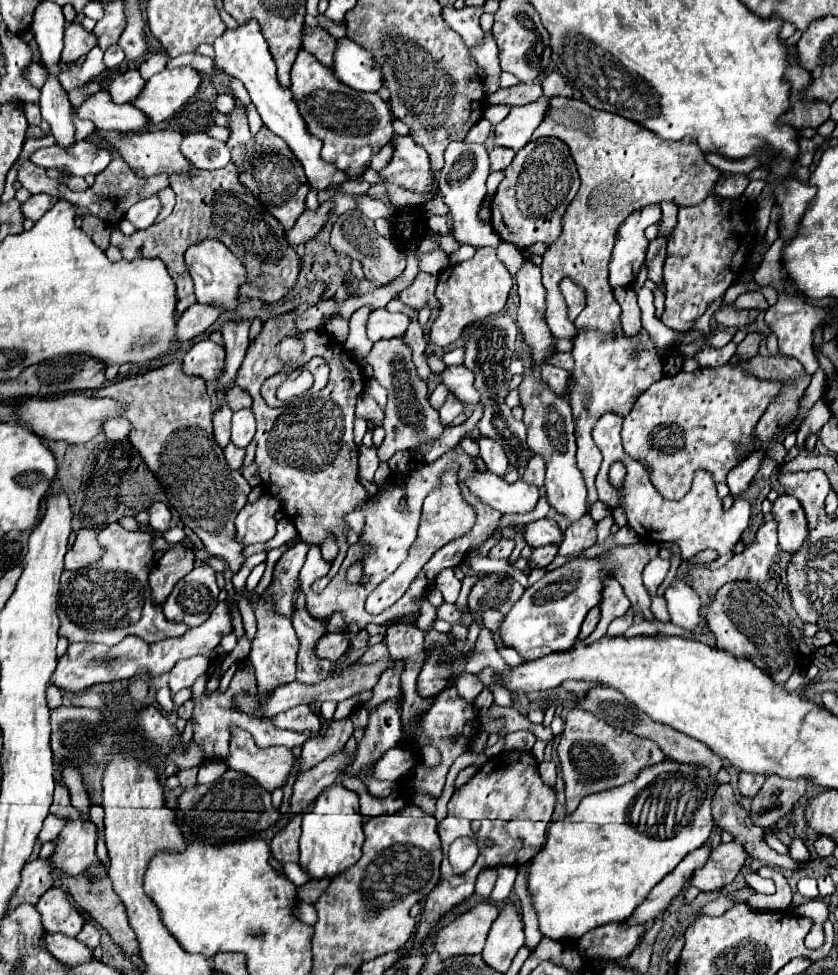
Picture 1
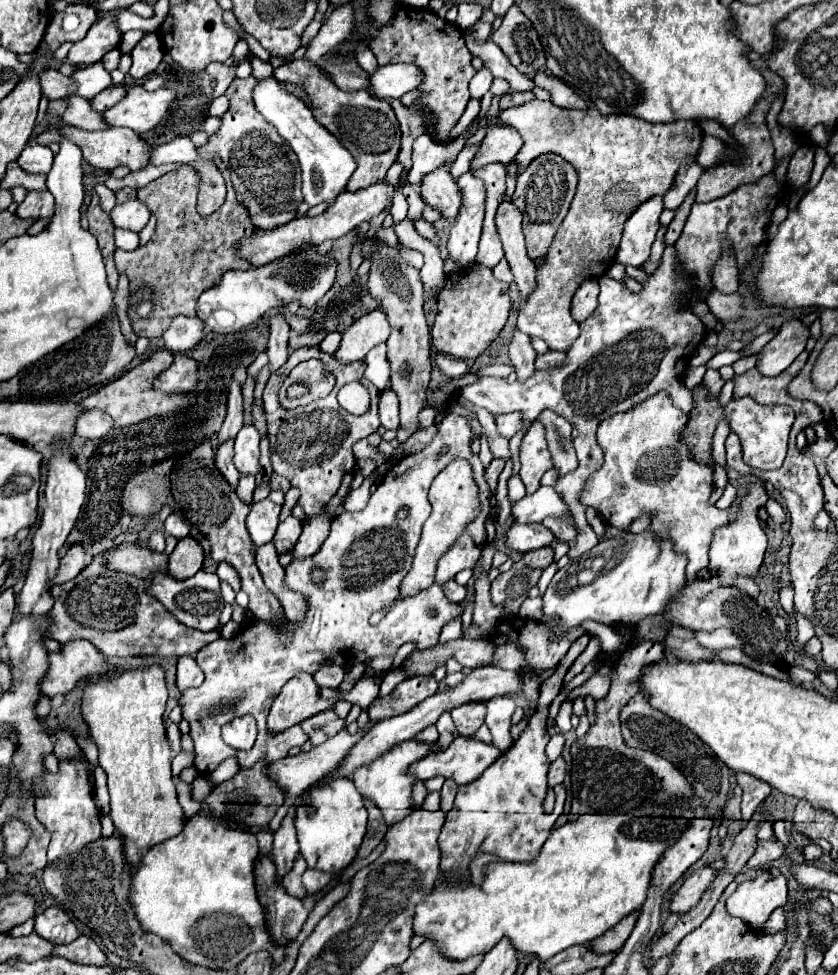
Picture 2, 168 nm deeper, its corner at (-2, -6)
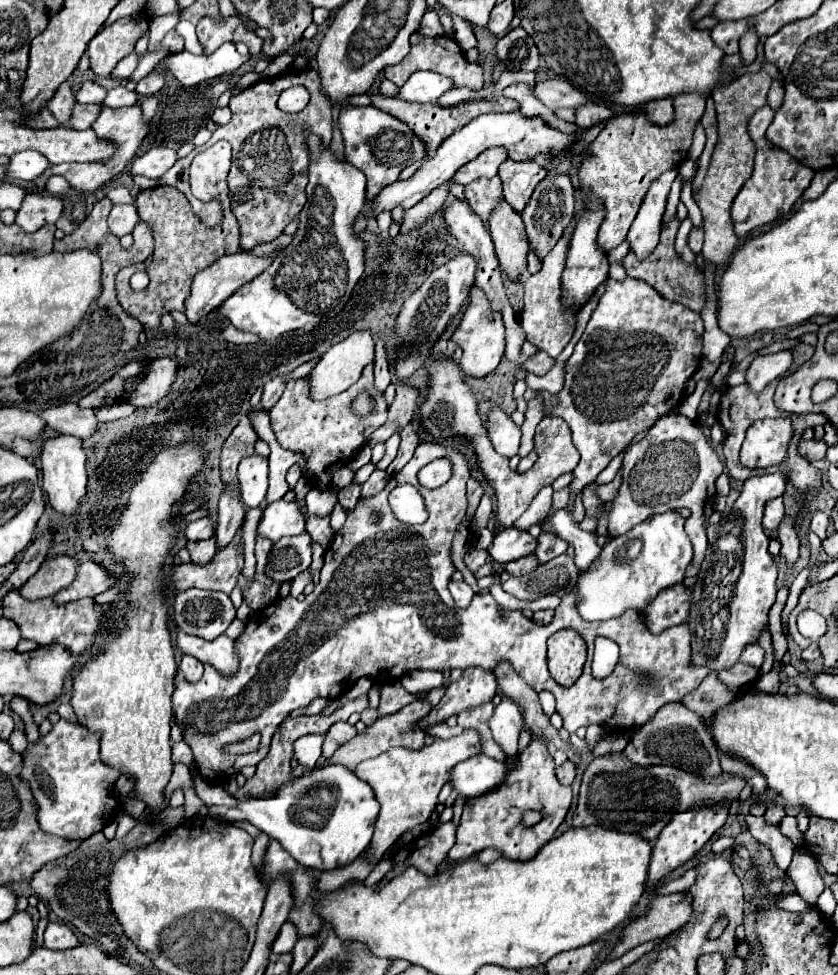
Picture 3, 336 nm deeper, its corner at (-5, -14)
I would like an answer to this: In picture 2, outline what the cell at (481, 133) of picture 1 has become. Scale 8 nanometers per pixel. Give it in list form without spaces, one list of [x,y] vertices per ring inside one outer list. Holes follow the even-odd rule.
[[[466,146],[466,148],[458,154],[458,158],[454,160],[454,164],[450,166],[450,174],[452,174],[452,178],[458,178],[458,176],[462,176],[464,172],[470,170],[470,162],[472,162],[476,150],[478,150],[478,146]]]

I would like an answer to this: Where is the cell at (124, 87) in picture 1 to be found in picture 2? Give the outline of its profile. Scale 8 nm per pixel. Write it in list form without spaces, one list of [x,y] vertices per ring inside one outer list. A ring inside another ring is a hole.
[[[110,86],[110,88],[106,88],[106,90],[100,92],[100,94],[96,94],[96,96],[90,100],[92,110],[104,112],[104,110],[112,108],[114,104],[118,104],[118,102],[124,98],[124,94],[126,94],[126,86]]]

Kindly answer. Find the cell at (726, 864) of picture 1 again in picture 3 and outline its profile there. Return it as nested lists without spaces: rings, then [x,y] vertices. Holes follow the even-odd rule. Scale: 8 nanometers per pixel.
[[[675,892],[667,896],[657,896],[651,900],[649,910],[643,918],[633,920],[621,934],[619,942],[615,944],[613,952],[609,958],[617,958],[625,954],[627,950],[655,940],[655,938],[665,938],[667,934],[675,932],[683,924],[689,922],[691,916],[691,894],[689,892]]]

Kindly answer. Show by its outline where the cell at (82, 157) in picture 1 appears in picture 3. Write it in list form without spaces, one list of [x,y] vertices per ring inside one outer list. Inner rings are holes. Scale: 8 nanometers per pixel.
[[[27,150],[27,152],[19,152],[11,156],[7,176],[19,178],[25,182],[35,182],[47,168],[49,168],[49,160],[43,154]]]

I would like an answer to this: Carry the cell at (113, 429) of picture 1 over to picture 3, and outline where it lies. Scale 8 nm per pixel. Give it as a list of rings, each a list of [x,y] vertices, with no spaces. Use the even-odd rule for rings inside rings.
[[[59,404],[41,412],[45,424],[59,434],[69,434],[79,440],[87,440],[97,432],[99,420],[93,410],[81,408],[77,404]]]

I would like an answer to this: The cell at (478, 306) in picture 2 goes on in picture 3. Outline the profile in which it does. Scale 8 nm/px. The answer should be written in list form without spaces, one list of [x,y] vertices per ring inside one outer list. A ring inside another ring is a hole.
[[[471,286],[469,292],[469,304],[463,310],[463,318],[457,326],[457,330],[453,332],[451,340],[455,342],[455,346],[459,346],[463,350],[463,356],[459,360],[459,366],[465,374],[469,376],[487,376],[491,372],[495,372],[495,368],[499,366],[503,352],[505,352],[505,326],[503,326],[503,316],[501,312],[491,308],[491,302],[487,300],[487,296],[483,294],[481,288]]]

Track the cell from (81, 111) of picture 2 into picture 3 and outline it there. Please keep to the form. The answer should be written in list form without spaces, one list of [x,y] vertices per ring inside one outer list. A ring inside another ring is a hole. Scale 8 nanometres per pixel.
[[[65,82],[57,88],[55,96],[47,102],[47,110],[51,110],[55,114],[55,118],[59,120],[61,126],[69,126],[73,106],[75,106],[75,94],[73,94],[71,86]]]

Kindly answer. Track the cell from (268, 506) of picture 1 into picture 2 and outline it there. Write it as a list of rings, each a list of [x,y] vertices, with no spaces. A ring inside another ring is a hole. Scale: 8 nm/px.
[[[270,498],[252,504],[250,514],[246,518],[246,526],[256,546],[272,542],[274,532],[278,528],[278,516],[280,516],[280,506],[274,504]]]

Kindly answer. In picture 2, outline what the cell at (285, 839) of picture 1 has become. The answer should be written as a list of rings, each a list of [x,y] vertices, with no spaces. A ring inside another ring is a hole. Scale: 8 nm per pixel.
[[[298,856],[298,860],[294,862],[294,868],[290,870],[290,874],[286,874],[284,876],[284,880],[282,880],[282,886],[284,886],[284,890],[290,894],[290,896],[296,896],[296,898],[300,898],[300,900],[304,900],[306,896],[308,896],[308,892],[304,890],[304,886],[302,886],[302,874],[306,872],[306,862],[302,860],[302,856]]]

